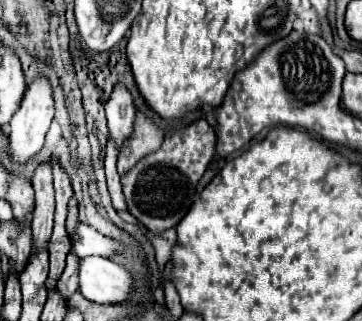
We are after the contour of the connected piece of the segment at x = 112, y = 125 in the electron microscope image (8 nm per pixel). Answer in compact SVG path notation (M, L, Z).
M117 83L113 87L113 93L109 101L105 103L105 113L109 121L109 135L113 141L117 141L117 147L121 147L121 141L133 131L133 99L131 93L125 89L123 83Z

